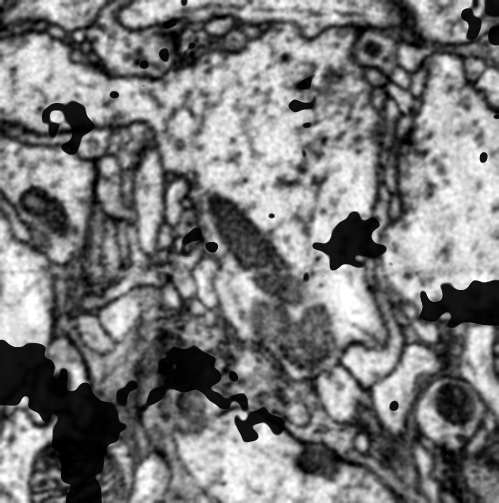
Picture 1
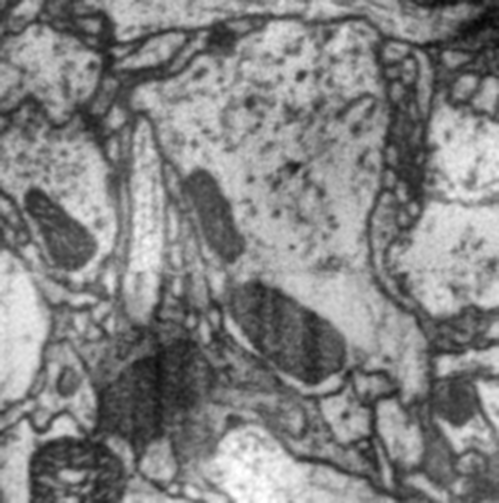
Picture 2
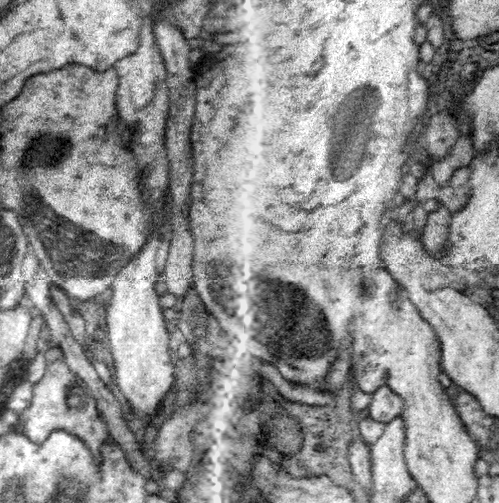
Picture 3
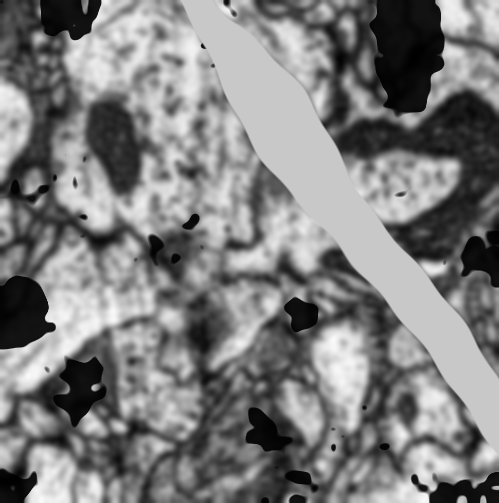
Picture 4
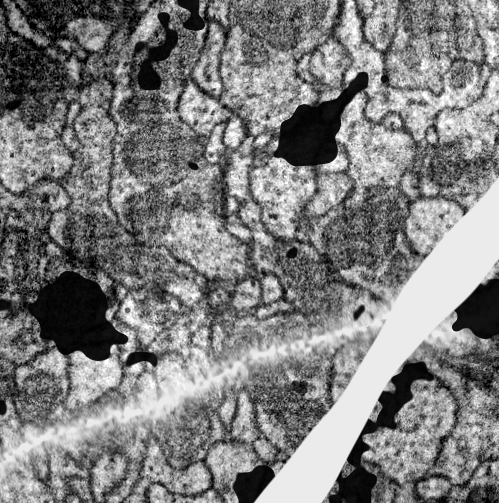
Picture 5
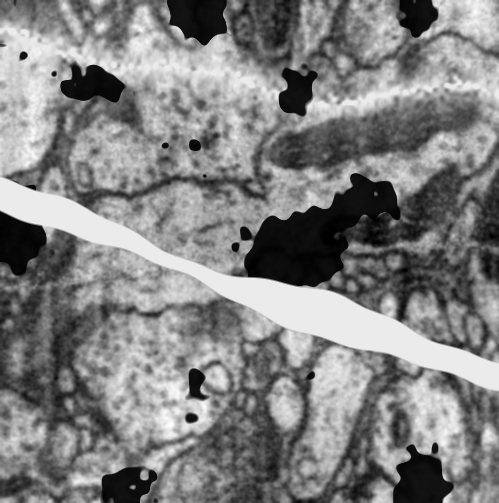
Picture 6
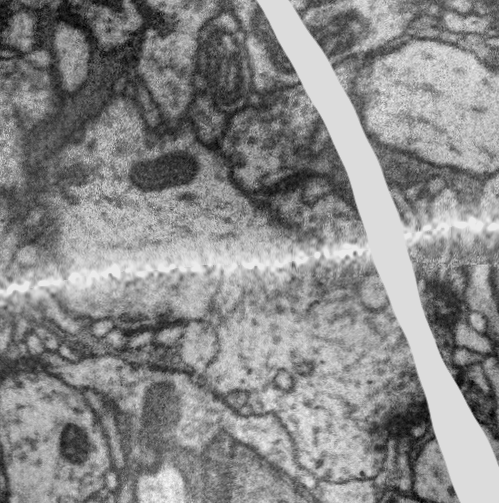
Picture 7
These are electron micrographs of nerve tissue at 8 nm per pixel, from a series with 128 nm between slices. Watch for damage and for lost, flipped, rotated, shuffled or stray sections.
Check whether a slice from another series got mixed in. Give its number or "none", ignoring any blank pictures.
5

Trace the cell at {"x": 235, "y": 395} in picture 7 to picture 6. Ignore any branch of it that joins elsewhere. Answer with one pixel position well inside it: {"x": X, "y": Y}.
{"x": 259, "y": 369}

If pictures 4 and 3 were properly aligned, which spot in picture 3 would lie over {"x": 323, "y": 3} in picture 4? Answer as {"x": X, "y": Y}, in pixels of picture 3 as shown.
{"x": 213, "y": 34}

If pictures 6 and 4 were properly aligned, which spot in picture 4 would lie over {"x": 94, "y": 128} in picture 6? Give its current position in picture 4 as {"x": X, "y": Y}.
{"x": 74, "y": 160}

